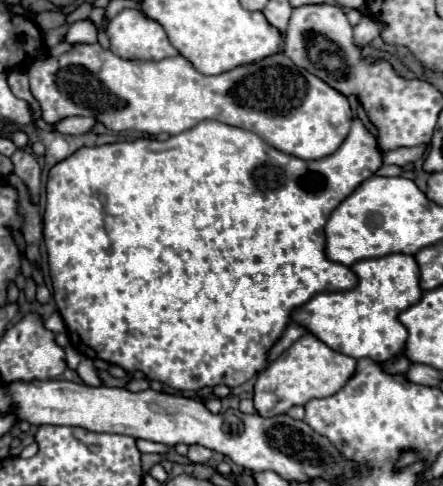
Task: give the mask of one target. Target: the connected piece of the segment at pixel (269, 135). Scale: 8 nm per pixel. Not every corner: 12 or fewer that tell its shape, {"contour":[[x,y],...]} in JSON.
{"contour":[[98,42],[30,62],[46,124],[174,136],[202,120],[302,160],[346,96],[284,52],[218,76]]}

